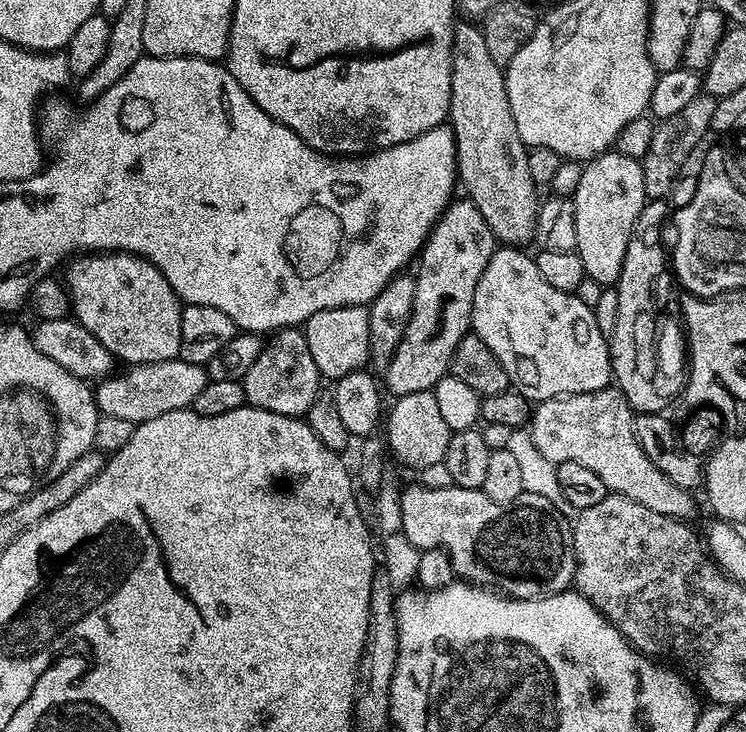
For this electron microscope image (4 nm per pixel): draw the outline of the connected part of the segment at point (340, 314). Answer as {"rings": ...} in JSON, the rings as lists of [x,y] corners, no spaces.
{"rings":[[[363,304],[318,310],[318,314],[304,321],[302,331],[306,338],[306,346],[310,346],[314,366],[318,366],[325,381],[338,381],[346,374],[361,371],[369,363],[370,318],[368,309]]]}

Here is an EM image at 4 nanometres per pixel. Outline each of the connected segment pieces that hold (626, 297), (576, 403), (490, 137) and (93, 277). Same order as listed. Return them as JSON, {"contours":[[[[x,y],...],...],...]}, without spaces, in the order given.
{"contours":[[[[667,199],[648,200],[647,203],[645,203],[642,214],[638,214],[638,222],[630,234],[630,242],[626,246],[626,258],[622,262],[622,274],[616,279],[614,285],[616,293],[618,294],[618,302],[622,302],[622,322],[630,322],[630,336],[626,336],[626,352],[630,354],[630,360],[632,360],[632,378],[634,378],[636,382],[642,382],[642,384],[634,384],[634,386],[636,386],[636,388],[650,388],[652,394],[656,394],[656,392],[654,392],[654,388],[652,388],[652,300],[648,300],[648,288],[652,288],[652,276],[656,276],[656,272],[660,272],[660,263],[666,259],[666,248],[664,252],[664,244],[660,241],[660,223],[668,216],[668,203],[669,201]]],[[[609,386],[597,392],[541,400],[531,413],[530,431],[534,446],[538,446],[538,451],[551,464],[573,460],[590,466],[609,492],[634,498],[634,502],[642,502],[642,506],[650,506],[650,510],[658,510],[658,514],[672,516],[675,520],[693,519],[696,500],[692,496],[695,495],[687,488],[679,488],[646,458],[636,437],[634,410],[619,388]]],[[[457,23],[452,30],[452,73],[450,74],[450,106],[447,123],[454,134],[456,143],[456,174],[459,183],[464,184],[463,195],[478,206],[478,214],[486,218],[490,230],[497,241],[504,246],[524,246],[536,234],[536,219],[542,203],[536,197],[538,185],[530,178],[530,162],[528,161],[527,144],[522,142],[522,134],[518,134],[518,126],[514,122],[514,114],[510,110],[510,98],[504,81],[505,69],[494,62],[490,50],[486,46],[486,38],[475,23]]],[[[97,252],[77,255],[67,268],[66,295],[71,315],[83,328],[90,330],[90,334],[94,334],[94,338],[98,338],[98,342],[102,342],[102,346],[106,346],[106,350],[110,350],[117,361],[125,360],[125,365],[135,366],[166,362],[179,357],[182,301],[170,282],[166,282],[164,275],[151,262],[141,256],[131,256],[128,252]]]]}

